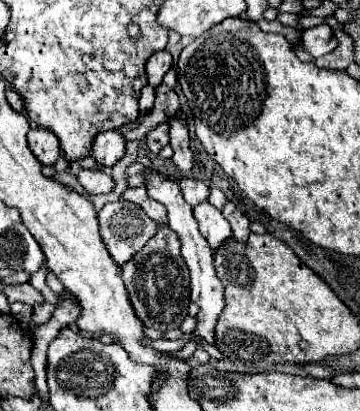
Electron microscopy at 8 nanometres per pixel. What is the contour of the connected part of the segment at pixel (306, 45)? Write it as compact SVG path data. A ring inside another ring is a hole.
M317 25L301 31L301 39L297 47L311 53L313 57L323 57L325 53L331 53L337 47L337 39L333 37L329 25Z

